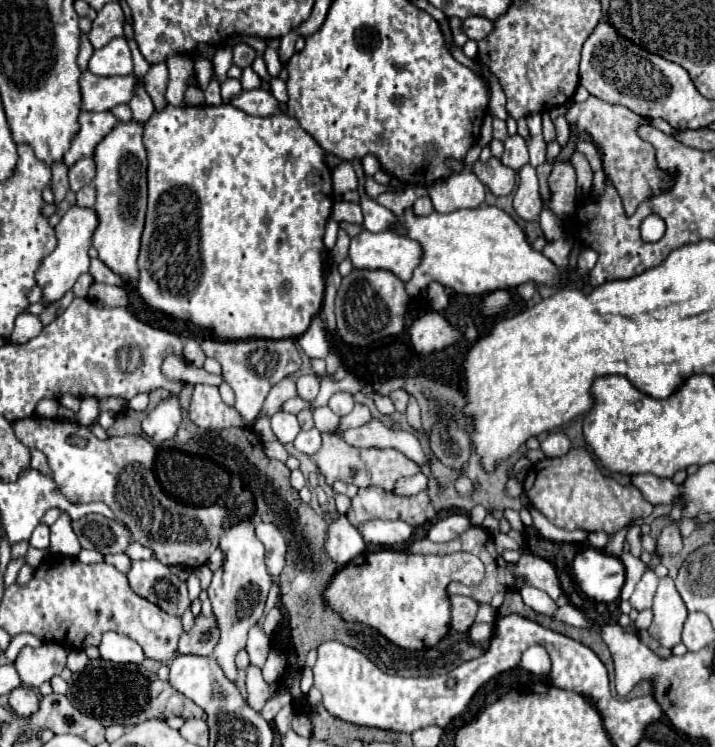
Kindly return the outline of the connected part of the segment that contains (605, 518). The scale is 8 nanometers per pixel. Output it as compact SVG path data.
M583 447L571 449L565 457L535 463L527 473L523 489L537 511L541 511L553 525L567 531L607 531L613 535L631 519L649 517L653 511L653 505L647 503L635 487L623 487L615 479L605 477Z

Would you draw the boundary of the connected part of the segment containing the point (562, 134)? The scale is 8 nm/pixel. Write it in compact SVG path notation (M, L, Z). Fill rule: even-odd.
M559 116L553 121L555 125L555 129L557 129L557 141L563 145L567 139L569 139L570 135L570 125L566 120L565 116ZM559 121L563 121L563 125L559 123Z

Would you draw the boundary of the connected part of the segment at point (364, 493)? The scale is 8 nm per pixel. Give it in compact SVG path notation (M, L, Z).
M365 487L351 499L351 509L345 517L351 523L363 523L367 519L399 519L419 527L431 521L435 515L437 513L427 491L411 497L397 497L381 487Z

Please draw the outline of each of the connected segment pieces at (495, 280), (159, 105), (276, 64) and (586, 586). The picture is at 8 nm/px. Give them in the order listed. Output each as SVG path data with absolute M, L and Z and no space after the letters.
M363 193L361 209L365 215L363 227L367 231L393 231L395 225L401 225L405 229L403 235L421 245L421 263L407 283L409 295L417 295L433 281L465 295L483 295L497 289L519 287L527 281L535 281L537 285L567 285L565 279L559 279L557 267L541 251L531 249L521 227L499 207L457 209L451 213L433 211L425 217L415 215L413 207L409 207L401 215L395 215Z
M165 63L151 65L151 69L149 69L149 73L147 73L145 79L147 79L145 89L151 95L151 99L155 103L155 109L163 109L167 105L167 101L165 101L165 89L167 89L167 81L169 81Z
M267 47L265 51L265 63L267 63L267 73L271 77L279 77L279 71L281 71L281 61L279 61L279 55L275 49Z
M603 555L603 559L573 559L573 575L589 599L611 603L621 593L625 567L613 555Z

